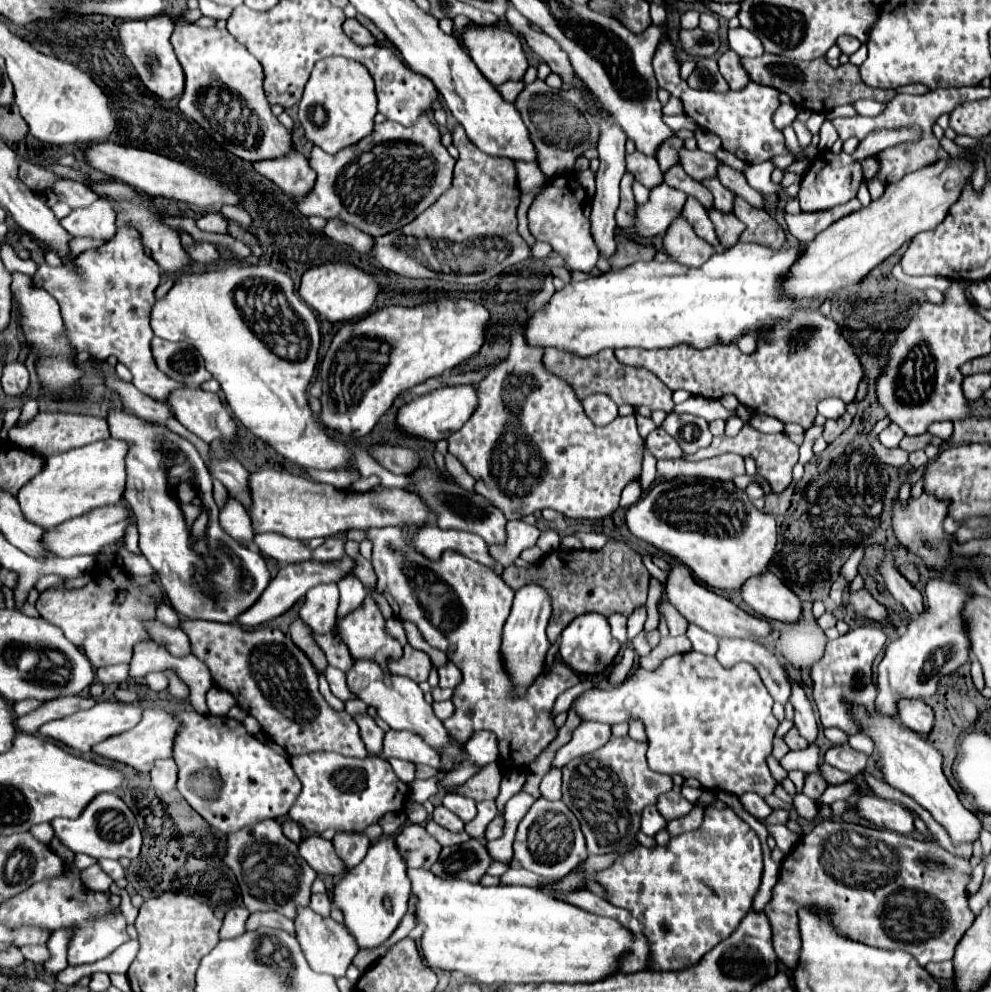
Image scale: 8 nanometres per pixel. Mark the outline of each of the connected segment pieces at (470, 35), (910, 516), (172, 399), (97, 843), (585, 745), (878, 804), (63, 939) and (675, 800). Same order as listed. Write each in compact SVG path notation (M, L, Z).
M477 27L477 29L467 29L463 33L463 43L467 47L467 53L479 67L479 71L493 83L493 85L503 85L507 81L521 81L529 63L521 47L521 39L505 29L499 27Z
M921 495L919 499L909 499L907 509L901 507L901 503L897 503L895 513L893 513L893 531L897 535L897 539L909 547L913 553L919 553L923 557L923 563L927 567L933 569L943 569L947 563L947 555L949 555L949 547L943 543L945 539L953 539L951 535L943 533L943 519L947 517L947 505L943 505L941 501L935 501L933 497Z
M181 387L169 393L167 401L173 407L175 417L205 443L213 439L235 441L235 421L215 393Z
M99 793L95 799L91 799L91 803L77 819L55 819L51 821L51 827L55 831L55 837L73 853L85 853L95 859L133 859L141 849L141 831L137 827L135 815L115 793Z
M583 721L575 733L573 739L563 745L563 749L559 749L559 753L555 755L553 767L563 767L567 765L571 759L581 757L583 753L591 753L597 751L599 747L603 747L609 739L611 739L611 725L609 723L593 723L593 721Z
M861 795L857 799L857 809L859 809L861 817L865 817L871 827L891 829L901 835L909 835L915 831L913 813L895 801Z
M57 929L53 931L47 947L51 949L51 961L47 961L43 965L43 971L49 973L49 975L55 975L57 971L65 969L67 967L67 947L69 947L69 941L71 941L71 935L73 931L71 929Z
M669 791L669 793L659 795L657 809L667 821L673 821L673 819L685 817L693 809L693 805L687 799L683 799L683 795L679 791Z

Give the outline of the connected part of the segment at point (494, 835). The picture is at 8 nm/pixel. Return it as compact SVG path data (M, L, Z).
M497 815L485 829L485 839L499 839L503 835L503 827L505 827L505 819L501 815Z

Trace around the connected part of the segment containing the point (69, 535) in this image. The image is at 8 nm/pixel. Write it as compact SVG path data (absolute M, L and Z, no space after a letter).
M109 505L103 509L93 509L91 513L83 517L75 517L71 521L65 521L63 525L57 525L55 529L47 529L41 543L49 553L55 557L75 557L75 555L95 555L101 547L117 543L127 527L127 517L131 515L129 509L121 505Z

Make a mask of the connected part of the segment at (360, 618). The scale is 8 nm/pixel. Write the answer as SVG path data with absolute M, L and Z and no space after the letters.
M367 597L361 607L357 607L355 611L347 613L345 617L339 619L339 627L337 627L339 637L345 641L345 645L349 647L349 653L353 659L369 659L375 661L381 669L383 669L383 681L387 685L391 685L391 671L389 671L389 661L399 659L403 655L403 647L399 645L399 641L395 637L391 637L385 631L385 617L381 615L379 607L375 605L375 601L371 597Z

